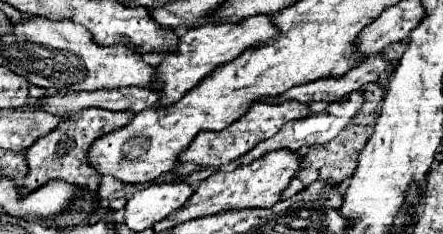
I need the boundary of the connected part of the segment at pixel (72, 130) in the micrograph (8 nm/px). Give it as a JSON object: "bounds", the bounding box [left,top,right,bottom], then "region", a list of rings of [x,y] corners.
{"bounds":[22,108,132,194],"region":[[[84,108],[76,114],[68,114],[66,118],[60,120],[60,124],[48,132],[46,136],[38,138],[28,150],[26,150],[26,160],[28,160],[28,176],[24,178],[24,190],[22,194],[28,194],[32,190],[36,190],[40,184],[58,178],[58,180],[66,180],[72,182],[76,186],[88,186],[88,190],[92,194],[96,194],[98,182],[100,182],[100,174],[92,172],[92,166],[88,164],[88,160],[84,160],[84,152],[88,152],[92,140],[128,124],[132,120],[132,112],[122,110],[122,112],[114,112],[114,110],[102,110],[102,108]]]}

